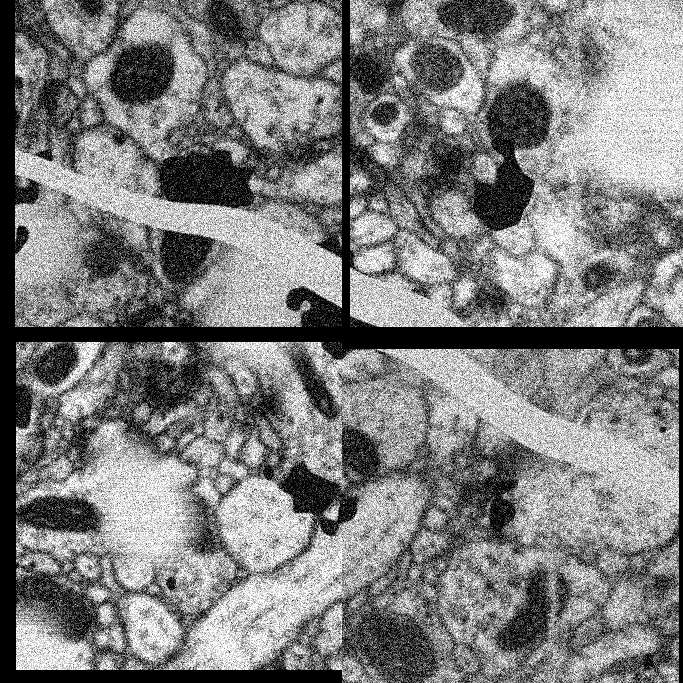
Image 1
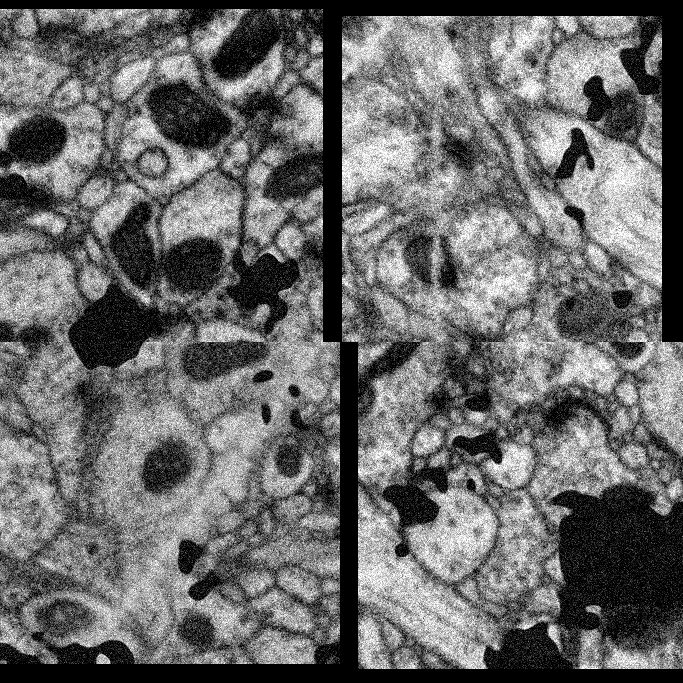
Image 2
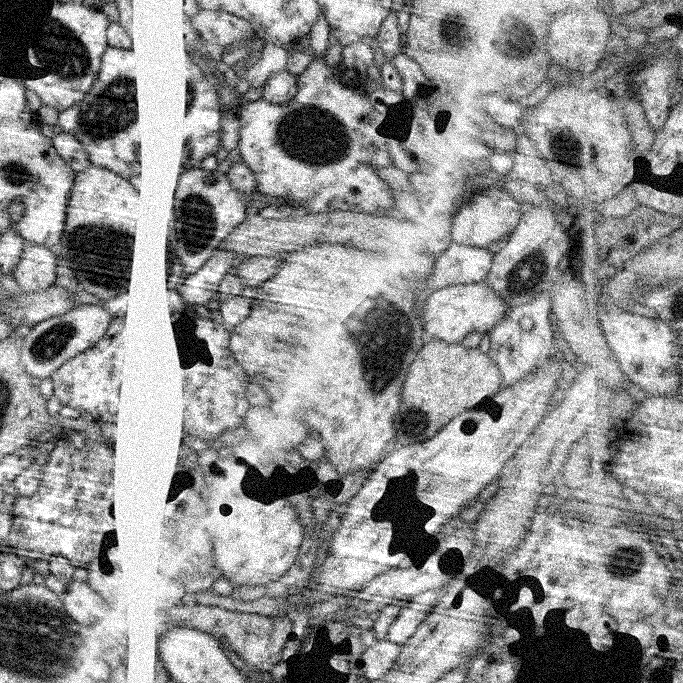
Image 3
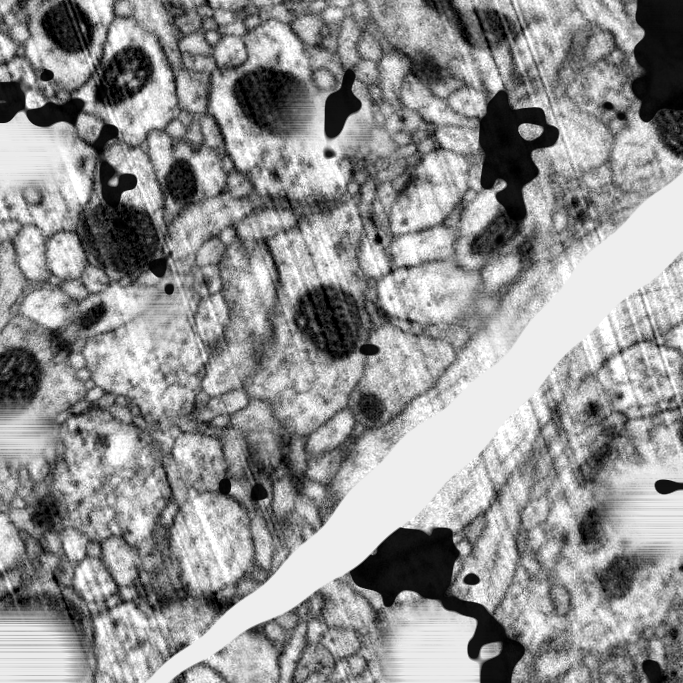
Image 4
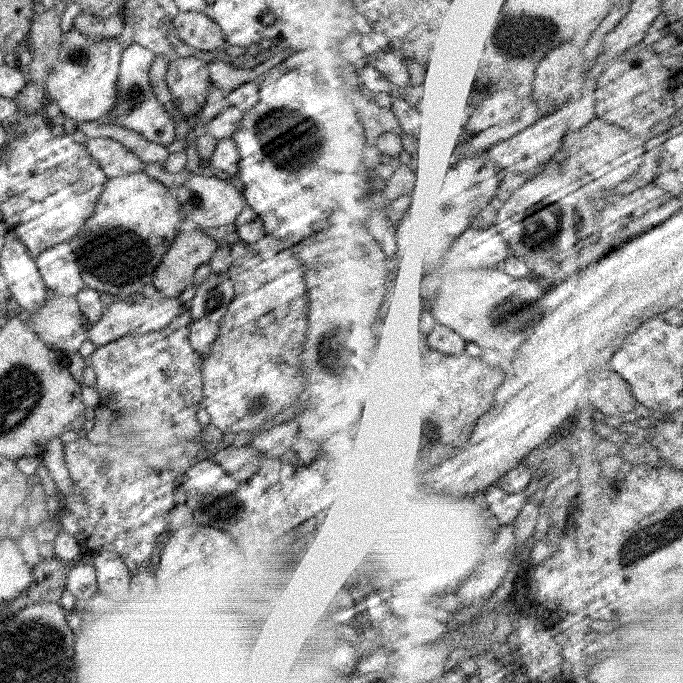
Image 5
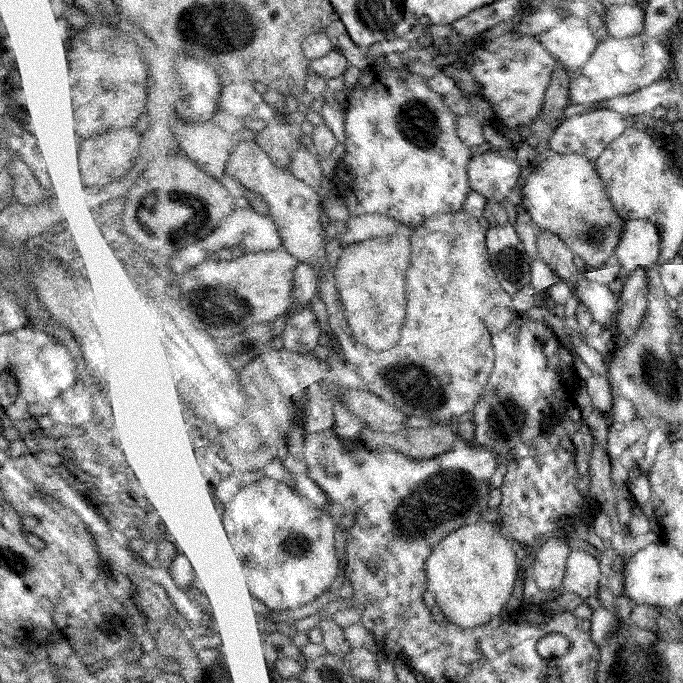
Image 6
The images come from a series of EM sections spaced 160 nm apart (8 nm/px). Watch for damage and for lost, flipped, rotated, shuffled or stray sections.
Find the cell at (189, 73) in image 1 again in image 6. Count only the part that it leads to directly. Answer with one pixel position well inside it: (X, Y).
(569, 40)

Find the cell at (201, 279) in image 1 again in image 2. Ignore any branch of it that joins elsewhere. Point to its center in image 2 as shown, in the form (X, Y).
(97, 285)

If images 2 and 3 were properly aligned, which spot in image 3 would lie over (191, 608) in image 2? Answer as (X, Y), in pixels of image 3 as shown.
(522, 270)

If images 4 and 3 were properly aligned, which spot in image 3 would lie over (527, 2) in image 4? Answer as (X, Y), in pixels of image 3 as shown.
(563, 8)

